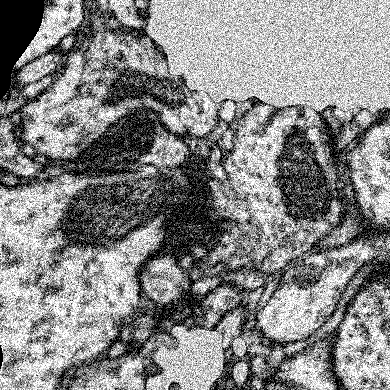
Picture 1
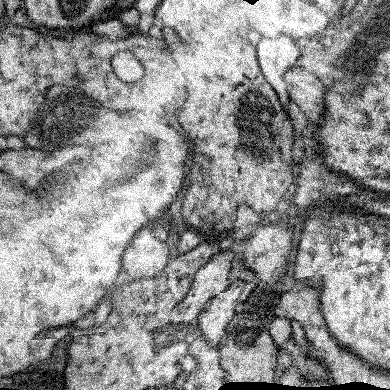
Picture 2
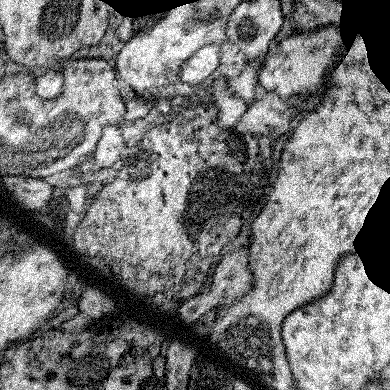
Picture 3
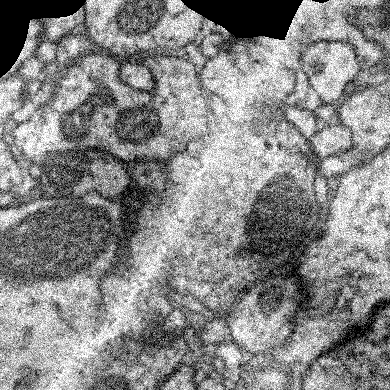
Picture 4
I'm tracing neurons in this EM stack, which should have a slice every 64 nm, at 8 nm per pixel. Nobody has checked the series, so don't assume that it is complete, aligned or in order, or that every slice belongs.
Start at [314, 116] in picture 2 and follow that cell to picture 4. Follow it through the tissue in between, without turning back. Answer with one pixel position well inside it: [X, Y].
[334, 140]

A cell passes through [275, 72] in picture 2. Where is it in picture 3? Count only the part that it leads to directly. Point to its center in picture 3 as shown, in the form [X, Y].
[257, 22]

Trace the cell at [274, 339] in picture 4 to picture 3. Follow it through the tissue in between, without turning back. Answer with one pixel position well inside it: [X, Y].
[231, 281]

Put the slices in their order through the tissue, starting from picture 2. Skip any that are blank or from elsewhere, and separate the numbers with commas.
2, 1, 4, 3

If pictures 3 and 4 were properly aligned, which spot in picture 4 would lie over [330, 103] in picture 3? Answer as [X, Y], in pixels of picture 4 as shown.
[379, 167]

